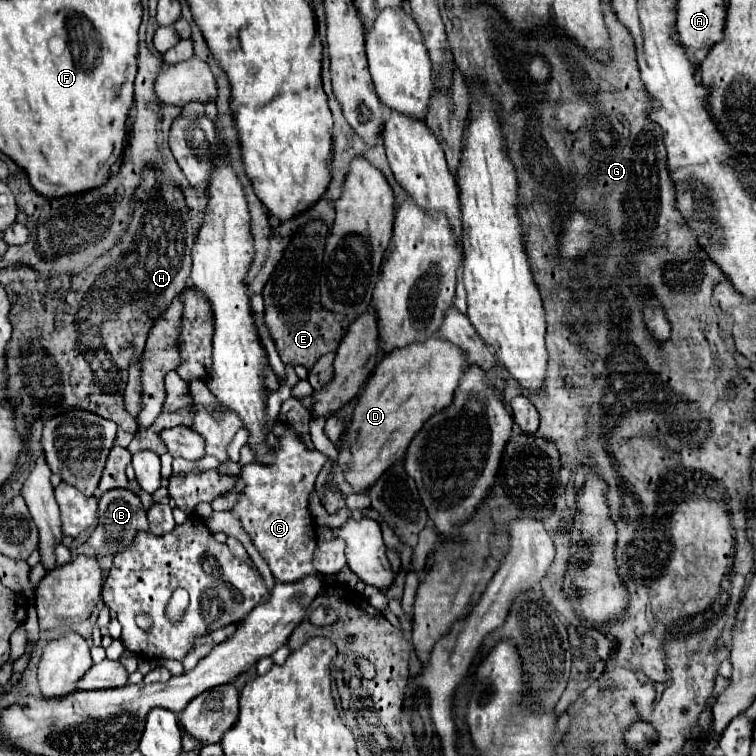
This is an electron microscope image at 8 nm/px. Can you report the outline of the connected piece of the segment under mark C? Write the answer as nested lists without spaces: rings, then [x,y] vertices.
[[[286,426],[286,434],[280,438],[280,446],[282,448],[276,452],[276,462],[272,466],[252,462],[242,468],[240,476],[246,486],[238,494],[238,504],[232,512],[242,520],[244,530],[268,562],[276,582],[292,584],[316,572],[312,566],[316,530],[308,510],[308,496],[328,458],[318,450],[308,450],[290,426]]]

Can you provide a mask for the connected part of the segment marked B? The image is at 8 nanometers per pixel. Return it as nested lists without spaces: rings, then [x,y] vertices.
[[[118,488],[118,490],[110,490],[110,492],[102,494],[98,508],[100,508],[98,526],[84,544],[80,544],[72,550],[76,556],[80,556],[80,554],[90,556],[90,558],[114,556],[114,554],[118,554],[118,550],[122,550],[122,546],[128,546],[130,542],[134,542],[134,534],[138,534],[138,530],[148,530],[148,518],[142,508],[142,502],[130,490]]]

